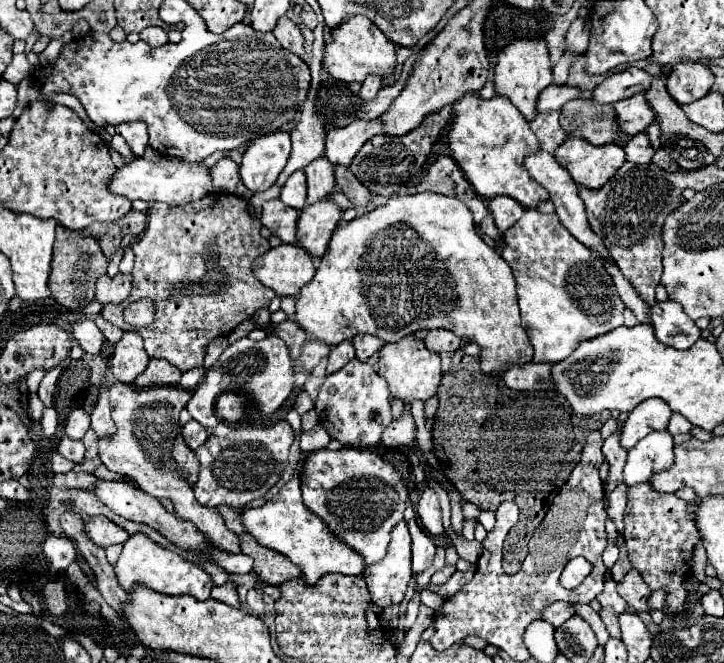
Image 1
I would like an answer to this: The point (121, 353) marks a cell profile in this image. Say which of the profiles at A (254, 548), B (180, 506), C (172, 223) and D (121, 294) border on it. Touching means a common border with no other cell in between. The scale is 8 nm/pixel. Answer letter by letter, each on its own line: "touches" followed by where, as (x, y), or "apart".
A: apart
B: touches (124, 382)
C: touches (142, 340)
D: apart

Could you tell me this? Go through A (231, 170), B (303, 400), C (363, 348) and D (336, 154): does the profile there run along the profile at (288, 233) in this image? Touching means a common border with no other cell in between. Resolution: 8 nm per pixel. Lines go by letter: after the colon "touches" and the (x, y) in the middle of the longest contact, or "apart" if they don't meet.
A: apart
B: apart
C: apart
D: apart

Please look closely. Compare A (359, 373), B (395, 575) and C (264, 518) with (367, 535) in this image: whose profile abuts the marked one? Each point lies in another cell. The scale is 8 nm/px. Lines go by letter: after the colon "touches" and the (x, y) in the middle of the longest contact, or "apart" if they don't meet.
A: touches (357, 448)
B: touches (387, 546)
C: touches (327, 526)

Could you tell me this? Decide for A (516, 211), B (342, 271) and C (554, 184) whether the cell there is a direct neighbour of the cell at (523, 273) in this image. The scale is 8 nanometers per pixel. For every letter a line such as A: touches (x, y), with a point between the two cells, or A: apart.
A: touches (516, 221)
B: touches (518, 304)
C: touches (574, 236)

